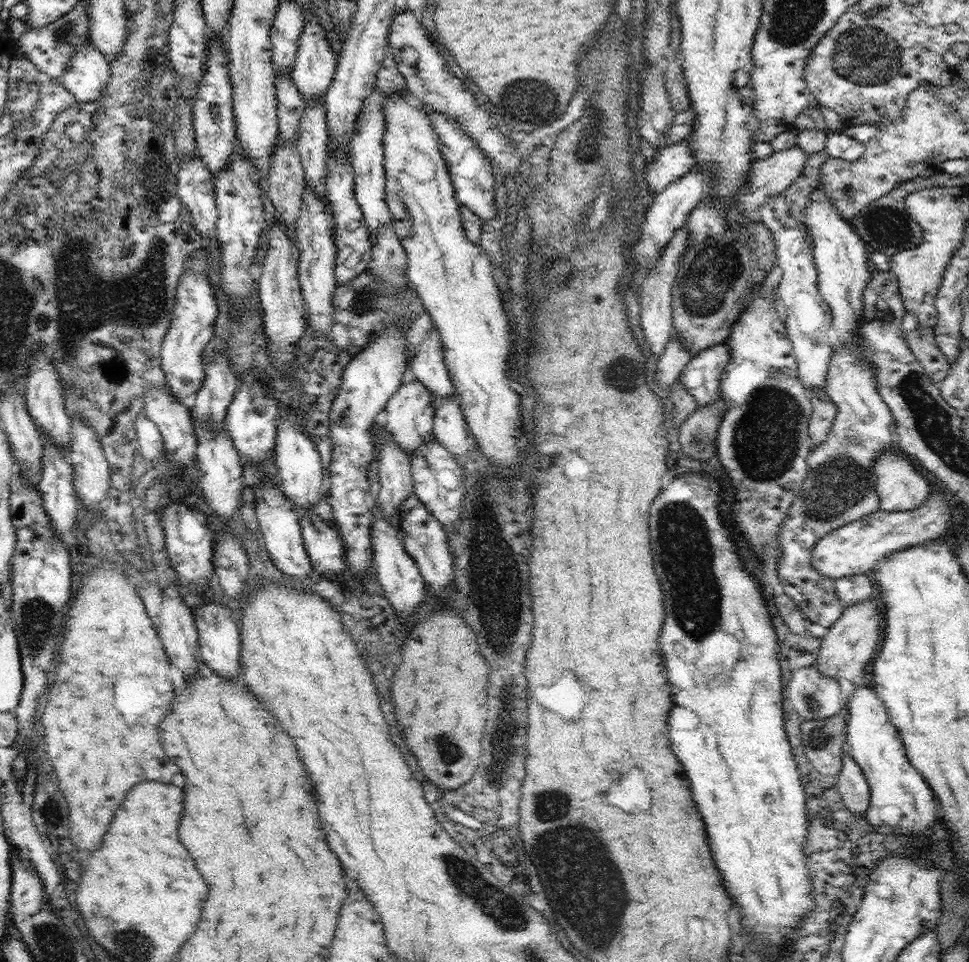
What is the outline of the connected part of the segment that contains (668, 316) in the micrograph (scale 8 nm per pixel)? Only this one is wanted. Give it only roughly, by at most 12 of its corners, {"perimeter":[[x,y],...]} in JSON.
{"perimeter":[[688,228],[644,276],[640,326],[656,358],[673,338],[672,285]]}

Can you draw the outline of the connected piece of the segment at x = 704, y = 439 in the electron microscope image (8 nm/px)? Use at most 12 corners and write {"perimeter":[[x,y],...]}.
{"perimeter":[[722,396],[698,407],[678,430],[681,452],[698,462],[716,456]]}

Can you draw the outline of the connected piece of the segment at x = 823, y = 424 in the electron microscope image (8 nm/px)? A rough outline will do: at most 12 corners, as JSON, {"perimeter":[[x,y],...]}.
{"perimeter":[[828,394],[809,396],[811,449],[828,439],[837,408]]}

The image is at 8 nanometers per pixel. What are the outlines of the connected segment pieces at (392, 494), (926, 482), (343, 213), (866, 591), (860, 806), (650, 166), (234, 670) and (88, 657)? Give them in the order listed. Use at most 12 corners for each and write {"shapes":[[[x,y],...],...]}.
{"shapes":[[[386,436],[376,509],[398,527],[413,492],[411,458]],[[904,452],[876,457],[881,508],[906,511],[930,495],[930,477]],[[328,142],[337,283],[372,260],[348,149]],[[866,573],[835,579],[835,591],[845,607],[877,594]],[[844,740],[837,793],[853,814],[864,816],[870,790]],[[687,139],[658,147],[644,170],[648,192],[696,166]],[[225,604],[194,610],[198,659],[220,678],[240,670],[240,628]],[[116,561],[65,613],[46,752],[94,852],[170,784],[168,658]]]}

